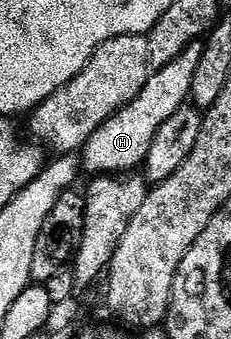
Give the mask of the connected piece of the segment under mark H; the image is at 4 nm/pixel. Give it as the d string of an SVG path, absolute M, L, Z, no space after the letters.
M200 41L191 43L186 50L179 52L171 64L153 70L147 84L135 100L131 100L119 112L115 112L96 132L87 139L83 147L83 166L90 175L127 174L136 171L144 163L147 152L151 152L151 140L155 132L163 128L164 122L179 108L190 101L191 80L195 77L195 68L203 57L203 45Z

